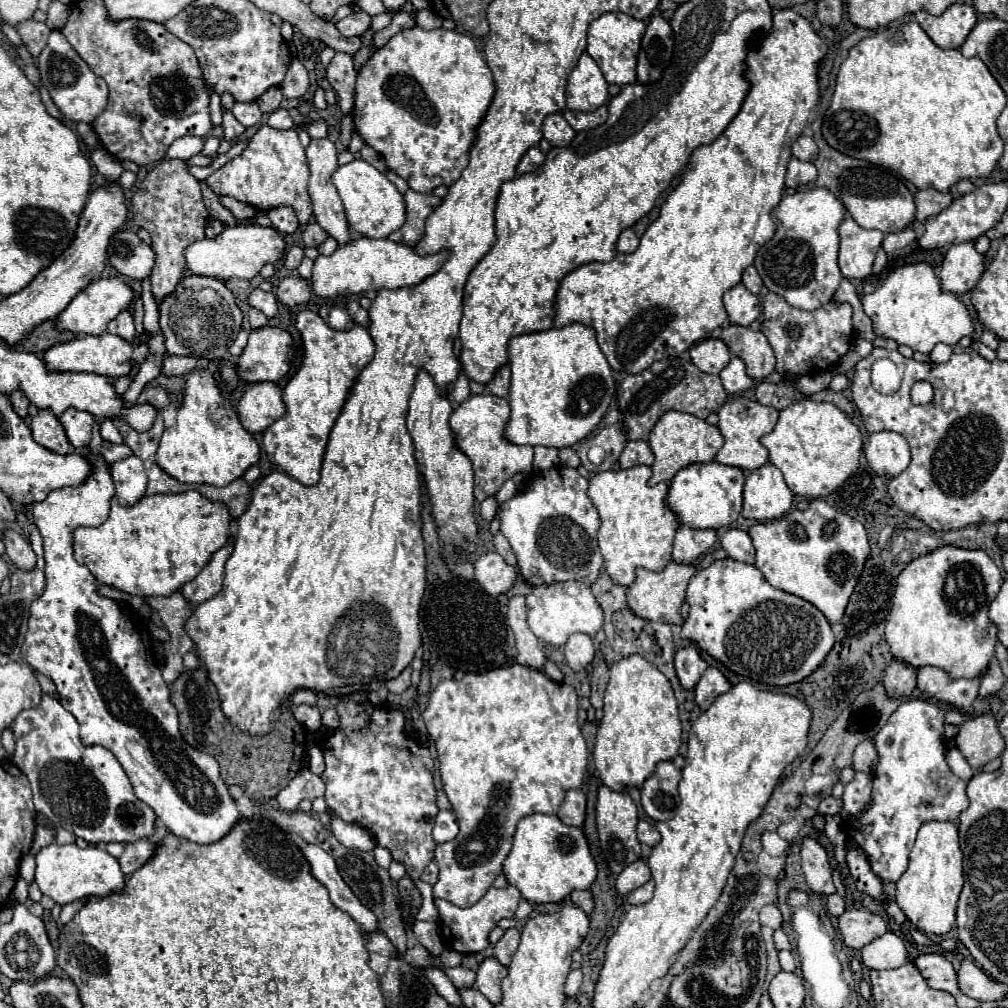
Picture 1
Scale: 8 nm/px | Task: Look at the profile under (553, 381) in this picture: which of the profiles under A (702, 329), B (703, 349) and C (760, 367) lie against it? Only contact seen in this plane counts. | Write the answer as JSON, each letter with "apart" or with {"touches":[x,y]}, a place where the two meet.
{"A":{"touches":[596,339]},"B":"apart","C":"apart"}

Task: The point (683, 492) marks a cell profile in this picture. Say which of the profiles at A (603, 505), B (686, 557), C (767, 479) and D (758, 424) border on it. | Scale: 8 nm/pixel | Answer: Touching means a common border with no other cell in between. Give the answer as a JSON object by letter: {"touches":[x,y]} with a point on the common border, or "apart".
{"A":{"touches":[669,507]},"B":{"touches":[698,528]},"C":{"touches":[742,495]},"D":{"touches":[731,465]}}

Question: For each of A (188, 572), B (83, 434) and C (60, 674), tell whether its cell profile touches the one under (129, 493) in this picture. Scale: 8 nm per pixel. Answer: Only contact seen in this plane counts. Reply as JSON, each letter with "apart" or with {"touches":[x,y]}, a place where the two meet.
{"A":{"touches":[128,505]},"B":"apart","C":{"touches":[112,480]}}

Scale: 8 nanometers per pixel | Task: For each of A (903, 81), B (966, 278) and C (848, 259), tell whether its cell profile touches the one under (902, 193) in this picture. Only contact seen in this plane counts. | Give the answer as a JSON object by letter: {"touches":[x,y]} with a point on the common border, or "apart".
{"A":{"touches":[891,169]},"B":"apart","C":{"touches":[865,227]}}

